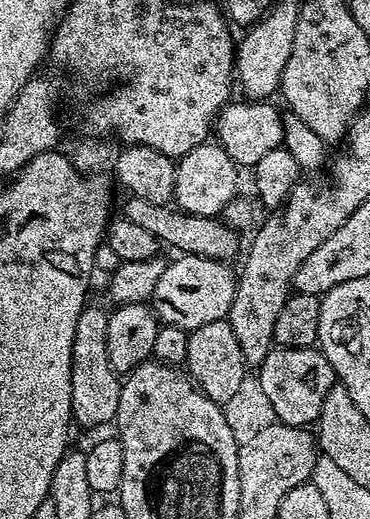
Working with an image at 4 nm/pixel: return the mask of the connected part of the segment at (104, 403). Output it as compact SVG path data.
M84 306L81 317L77 317L77 333L73 333L71 350L71 418L83 427L103 427L114 424L117 405L121 397L120 372L109 365L109 345L105 341L107 332L106 310Z

